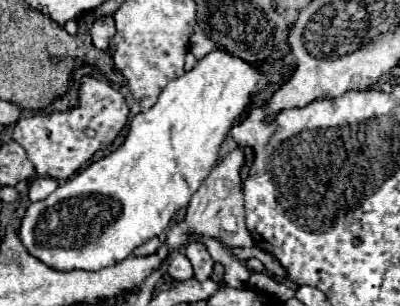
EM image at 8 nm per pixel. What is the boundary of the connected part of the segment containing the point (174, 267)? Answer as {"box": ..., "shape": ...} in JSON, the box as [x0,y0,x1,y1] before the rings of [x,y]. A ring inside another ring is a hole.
{"box":[169,253,193,281],"shape":[[[183,253],[173,255],[173,259],[169,261],[169,275],[175,281],[187,281],[193,277],[193,267],[189,263],[189,259]]]}

